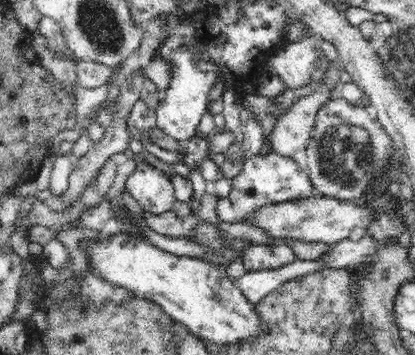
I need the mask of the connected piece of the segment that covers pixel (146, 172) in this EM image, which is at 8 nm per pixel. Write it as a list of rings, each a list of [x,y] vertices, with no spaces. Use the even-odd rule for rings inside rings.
[[[146,161],[136,163],[135,170],[125,182],[125,191],[138,201],[145,212],[163,214],[171,211],[176,200],[172,179],[165,171]]]

